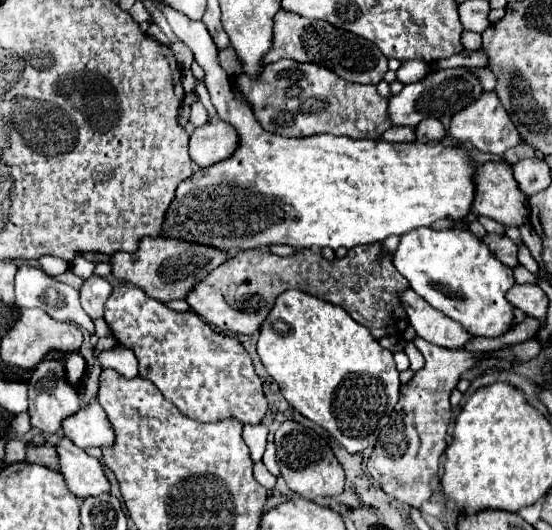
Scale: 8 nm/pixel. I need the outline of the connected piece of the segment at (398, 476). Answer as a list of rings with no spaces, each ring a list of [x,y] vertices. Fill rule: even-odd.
[[[415,338],[413,344],[421,350],[425,366],[401,386],[401,398],[391,414],[389,426],[381,430],[383,434],[367,460],[367,468],[389,496],[419,508],[431,496],[431,480],[437,476],[441,454],[447,448],[445,436],[451,420],[449,396],[455,390],[461,374],[481,364],[481,352],[447,350],[425,342],[423,338]]]

